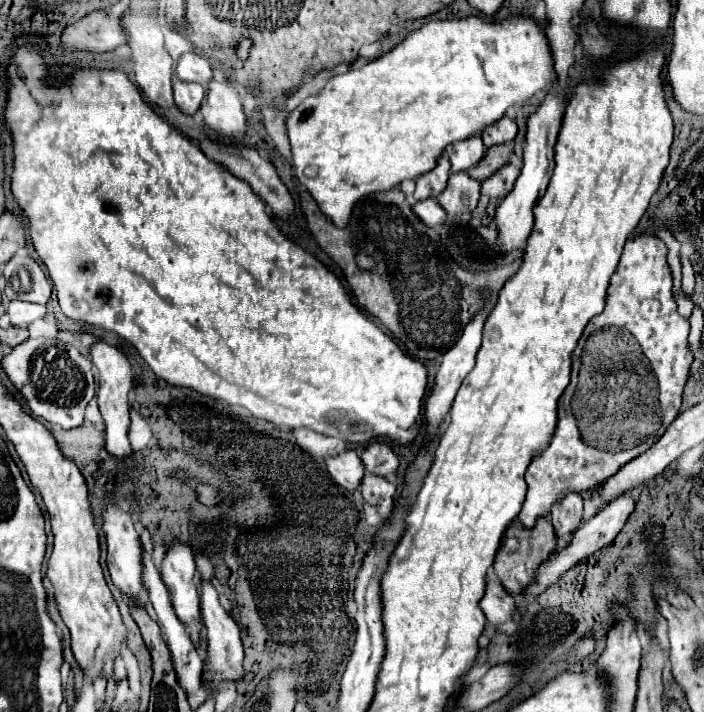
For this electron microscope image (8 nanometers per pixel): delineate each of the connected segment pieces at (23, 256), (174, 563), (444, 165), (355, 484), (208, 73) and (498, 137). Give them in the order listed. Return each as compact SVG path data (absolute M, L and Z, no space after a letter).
M20 249L4 267L6 295L10 299L42 303L46 305L52 295L52 283L42 265L28 255L28 249Z
M182 543L174 545L174 549L168 551L164 559L162 581L170 591L176 615L180 617L184 627L188 627L190 639L198 649L204 621L200 615L200 593L194 575L196 575L196 563L192 549Z
M440 157L440 165L436 165L436 169L432 169L432 173L424 173L416 179L416 191L414 191L414 199L422 201L422 199L436 199L448 183L448 173L450 173L450 161L446 157Z
M348 449L346 453L342 453L338 457L326 459L326 467L328 467L328 473L332 475L332 479L340 487L344 487L348 491L356 491L362 485L364 465L354 449Z
M184 53L178 61L176 67L176 75L180 81L186 83L200 83L200 85L208 85L212 79L212 67L208 63L208 59L196 55L196 53Z
M502 117L500 121L496 121L496 125L492 125L492 129L484 129L482 133L482 141L486 145L486 149L494 147L494 145L502 145L502 143L510 143L518 133L518 127L512 119Z

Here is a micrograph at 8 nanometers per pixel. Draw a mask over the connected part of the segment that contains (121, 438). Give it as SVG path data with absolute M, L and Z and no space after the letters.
M96 341L94 345L90 345L90 359L94 363L94 367L98 369L98 407L100 413L104 417L106 423L106 449L122 459L128 457L128 453L132 453L130 449L130 441L128 441L128 425L130 425L130 403L128 403L128 393L132 389L132 381L134 381L134 371L128 363L128 359L124 357L124 353L120 349L116 349L114 345L108 345L106 341Z

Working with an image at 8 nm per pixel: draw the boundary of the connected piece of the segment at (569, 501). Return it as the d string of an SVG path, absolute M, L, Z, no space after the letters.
M568 493L568 497L552 511L552 525L556 529L556 535L570 541L572 533L580 527L580 521L582 521L582 497L576 493Z

